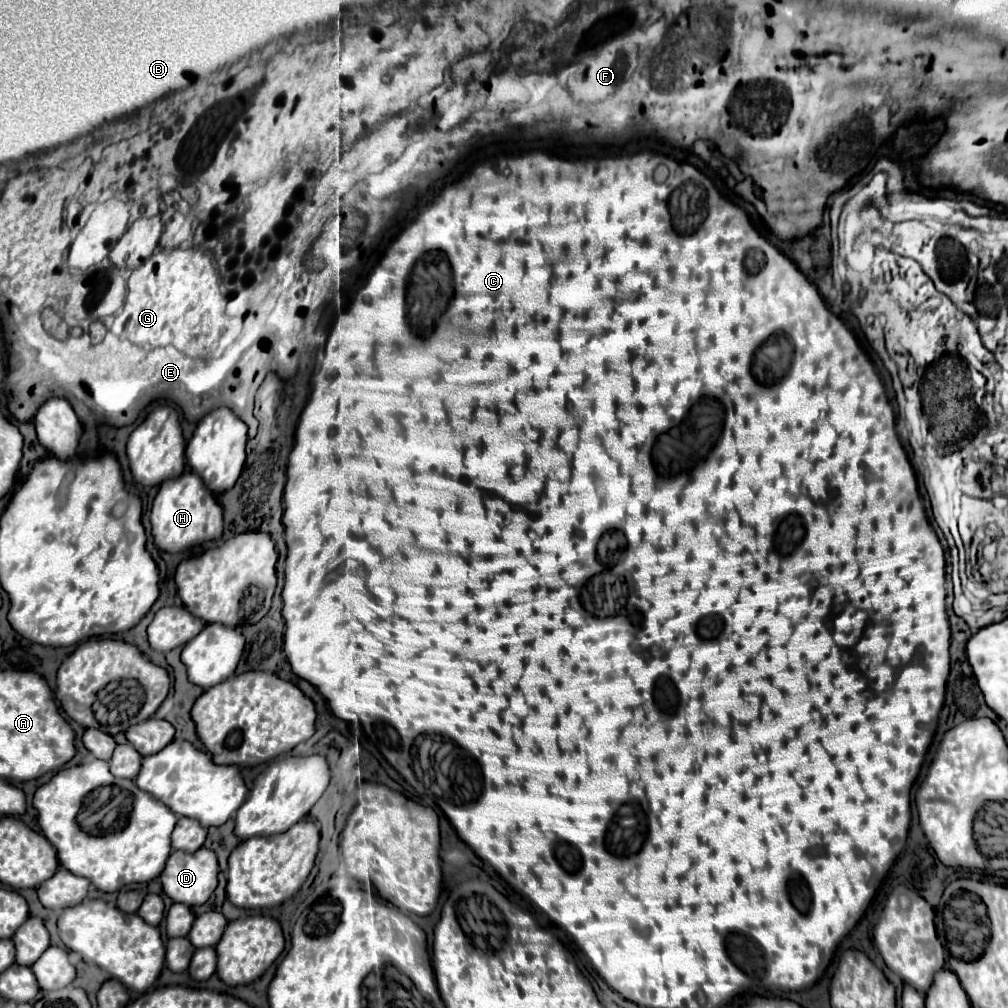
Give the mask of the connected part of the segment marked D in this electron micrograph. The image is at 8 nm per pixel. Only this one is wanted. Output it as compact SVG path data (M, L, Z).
M201 847L193 855L173 851L171 857L167 859L167 865L159 879L161 879L163 891L167 893L167 897L171 897L173 903L183 903L183 905L195 907L195 905L205 905L209 901L209 897L213 895L213 891L217 887L217 875L219 875L219 865L217 865L215 853L211 849Z

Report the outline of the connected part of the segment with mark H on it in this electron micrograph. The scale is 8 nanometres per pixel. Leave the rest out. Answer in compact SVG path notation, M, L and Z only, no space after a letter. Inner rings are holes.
M185 471L181 477L169 479L159 487L149 519L153 527L153 543L165 553L181 553L207 541L215 541L223 535L221 505L193 471Z

